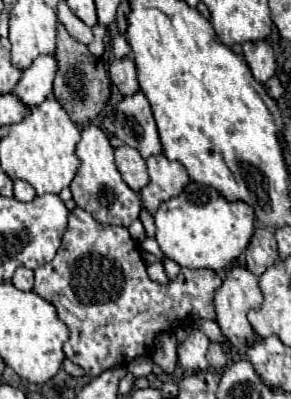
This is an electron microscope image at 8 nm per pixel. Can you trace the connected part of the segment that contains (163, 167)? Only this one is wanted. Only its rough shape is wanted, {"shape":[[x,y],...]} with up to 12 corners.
{"shape":[[164,155],[146,159],[150,183],[142,205],[154,215],[188,183],[182,163]]}

